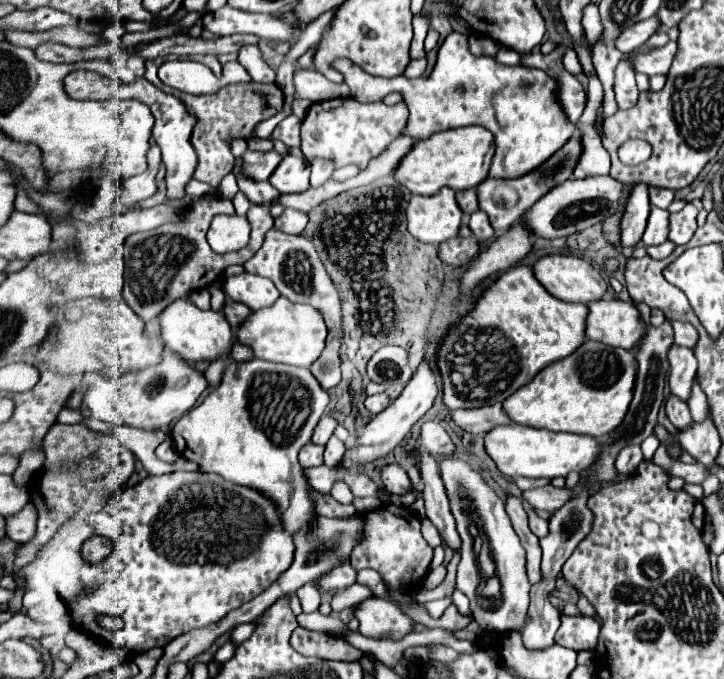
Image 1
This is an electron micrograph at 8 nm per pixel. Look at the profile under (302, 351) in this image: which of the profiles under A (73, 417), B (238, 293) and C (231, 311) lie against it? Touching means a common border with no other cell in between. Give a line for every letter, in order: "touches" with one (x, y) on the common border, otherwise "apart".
A: apart
B: touches (268, 305)
C: touches (245, 321)

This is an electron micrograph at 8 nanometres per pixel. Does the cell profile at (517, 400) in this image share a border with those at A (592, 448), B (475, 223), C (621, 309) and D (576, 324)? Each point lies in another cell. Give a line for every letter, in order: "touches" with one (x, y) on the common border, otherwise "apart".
A: touches (554, 430)
B: apart
C: touches (609, 345)
D: touches (542, 370)

